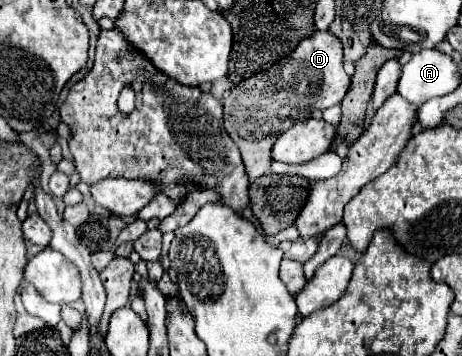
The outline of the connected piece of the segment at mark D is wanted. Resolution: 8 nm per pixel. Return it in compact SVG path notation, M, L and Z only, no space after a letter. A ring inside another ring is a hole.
M313 31L313 37L301 39L295 51L273 65L273 69L257 73L257 77L245 77L231 87L231 95L223 101L223 121L225 131L241 151L249 181L269 171L273 163L273 141L277 141L285 129L307 119L315 107L327 109L343 101L351 79L343 71L341 55L341 43L335 35L329 31Z

